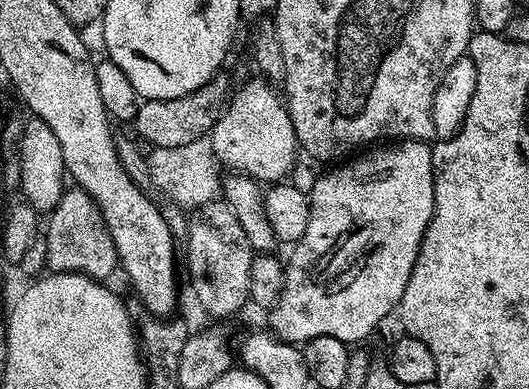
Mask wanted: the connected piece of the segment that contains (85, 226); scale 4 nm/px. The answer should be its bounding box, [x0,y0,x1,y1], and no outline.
[42,189,117,280]

